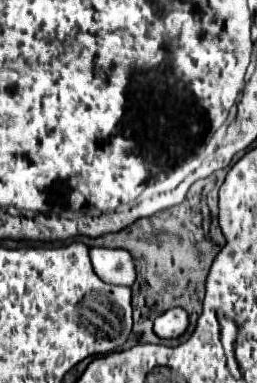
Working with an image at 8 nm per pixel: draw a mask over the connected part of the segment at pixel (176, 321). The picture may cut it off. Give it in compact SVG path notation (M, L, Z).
M180 307L162 313L154 321L154 333L162 339L178 339L180 335L186 333L186 329L188 329L188 313Z

